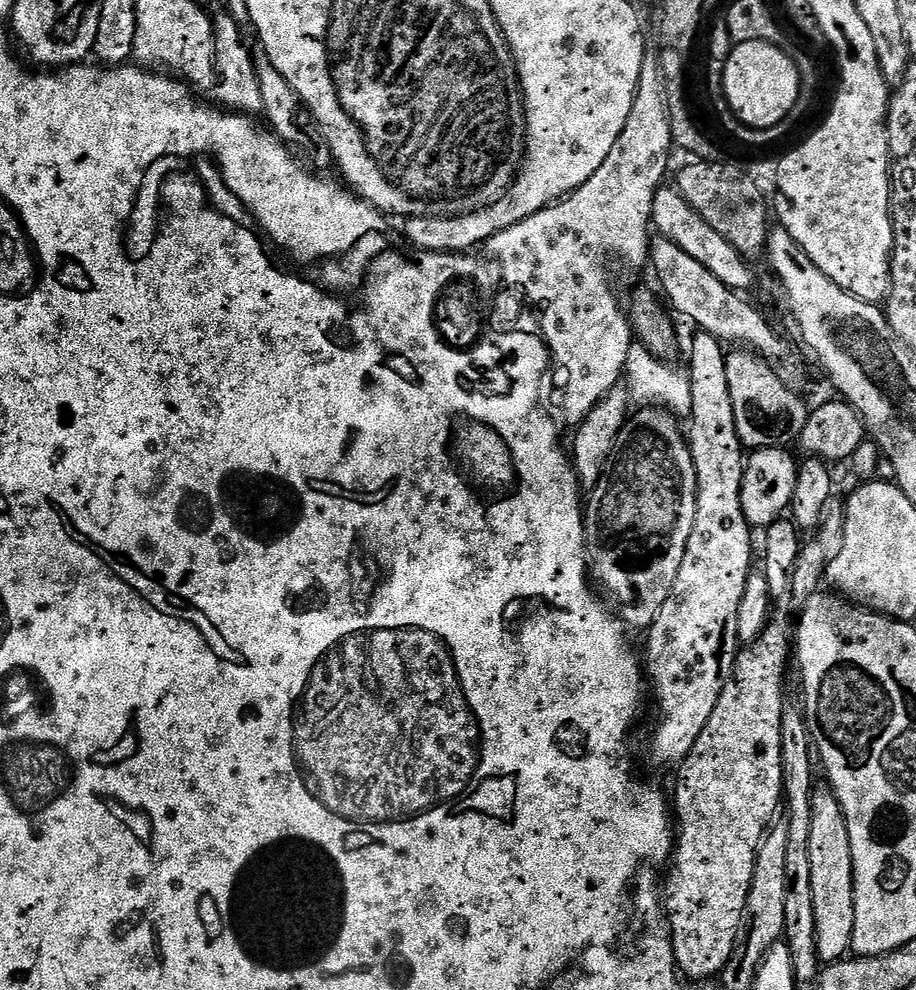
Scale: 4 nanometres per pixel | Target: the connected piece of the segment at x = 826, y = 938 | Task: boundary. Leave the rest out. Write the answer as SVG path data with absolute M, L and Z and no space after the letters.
M830 790L813 791L810 826L810 869L813 886L814 919L817 922L817 952L825 965L835 964L849 955L854 934L854 890L850 834L836 795Z

